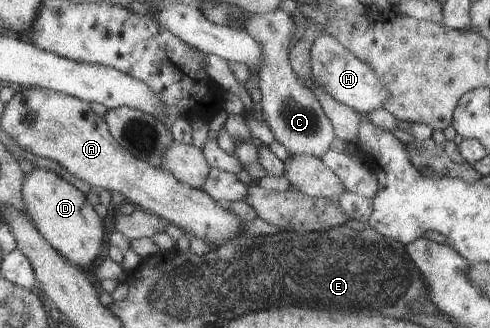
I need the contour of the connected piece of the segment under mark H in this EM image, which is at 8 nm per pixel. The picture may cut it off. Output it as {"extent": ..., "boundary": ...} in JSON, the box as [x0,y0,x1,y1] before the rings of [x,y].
{"extent":[307,35,390,114],"boundary":[[[318,35],[314,39],[307,62],[313,81],[332,99],[355,109],[358,113],[366,114],[372,109],[378,109],[390,97],[386,87],[378,81],[376,73],[366,63],[356,59],[331,35]]]}

